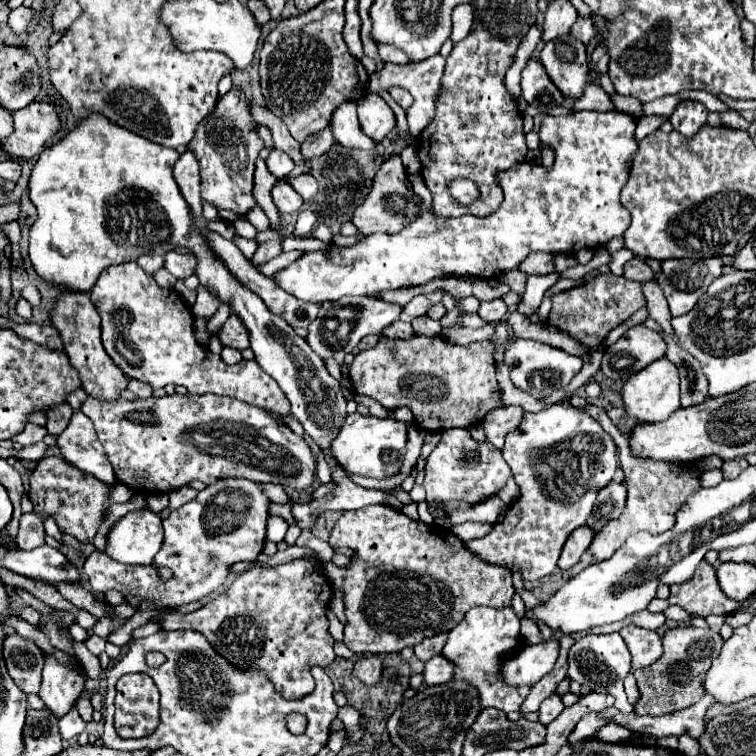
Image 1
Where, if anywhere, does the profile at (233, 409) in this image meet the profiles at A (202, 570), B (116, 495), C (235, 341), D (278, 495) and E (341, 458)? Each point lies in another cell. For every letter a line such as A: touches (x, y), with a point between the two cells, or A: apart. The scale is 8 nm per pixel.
A: touches (236, 476)
B: touches (126, 486)
C: apart
D: touches (274, 484)
E: apart

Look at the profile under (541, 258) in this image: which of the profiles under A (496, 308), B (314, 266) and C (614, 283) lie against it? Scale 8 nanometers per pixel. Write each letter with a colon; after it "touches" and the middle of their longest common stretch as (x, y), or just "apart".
A: apart
B: touches (532, 253)
C: apart

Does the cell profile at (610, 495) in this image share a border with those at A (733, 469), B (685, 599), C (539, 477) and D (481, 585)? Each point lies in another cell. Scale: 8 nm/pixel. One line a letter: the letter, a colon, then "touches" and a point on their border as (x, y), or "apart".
A: apart
B: apart
C: touches (595, 500)
D: apart

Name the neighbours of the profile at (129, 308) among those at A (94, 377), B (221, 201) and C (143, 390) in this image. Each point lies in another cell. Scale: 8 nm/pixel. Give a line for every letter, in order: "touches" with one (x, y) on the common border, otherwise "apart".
A: touches (102, 342)
B: apart
C: touches (142, 382)

